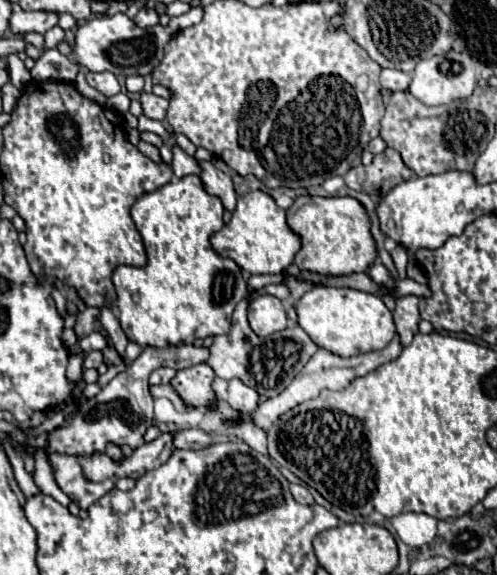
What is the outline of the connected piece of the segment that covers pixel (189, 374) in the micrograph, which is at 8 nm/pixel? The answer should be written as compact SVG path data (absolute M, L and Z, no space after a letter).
M197 364L191 368L179 370L173 376L171 386L189 406L205 406L215 400L215 394L211 390L213 378L215 378L215 372L207 364Z

